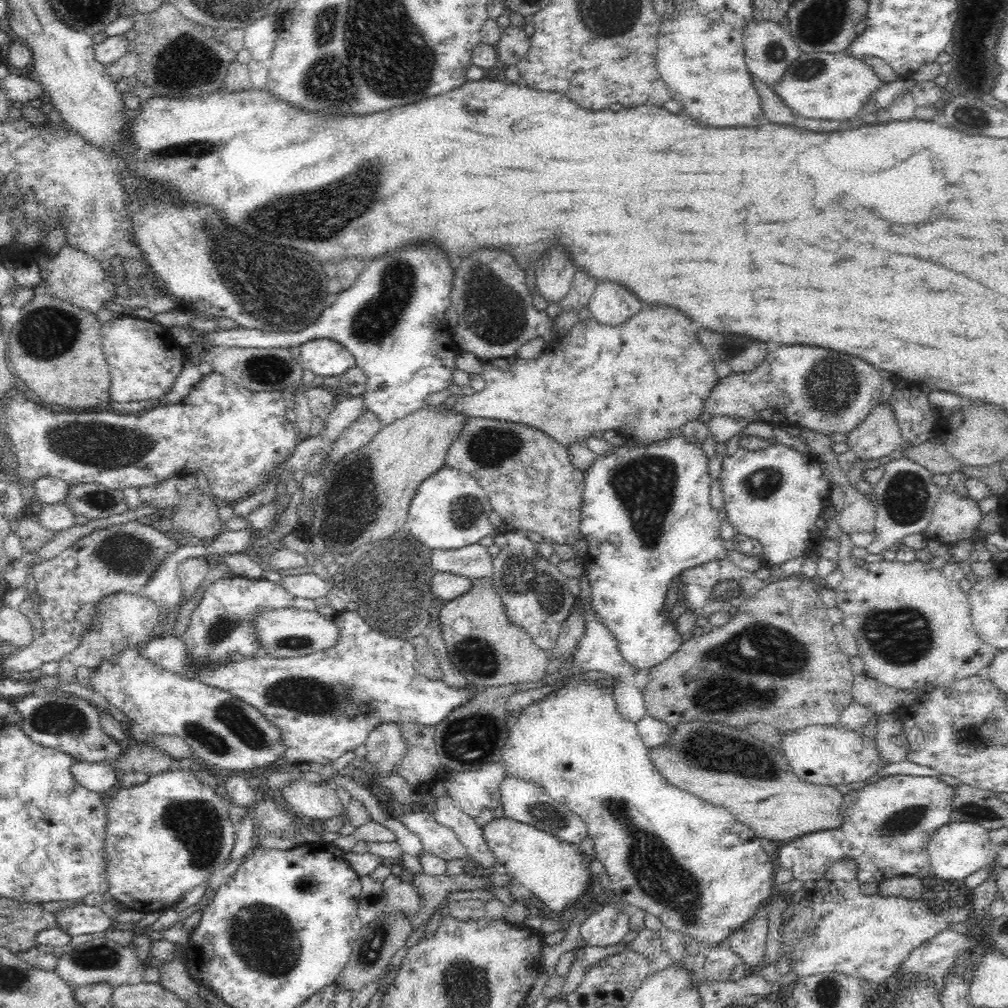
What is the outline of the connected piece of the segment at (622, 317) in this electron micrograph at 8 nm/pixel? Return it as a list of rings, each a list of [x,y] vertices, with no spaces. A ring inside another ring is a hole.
[[[598,284],[589,300],[590,317],[600,324],[620,326],[640,308],[646,308],[628,288],[620,284]]]

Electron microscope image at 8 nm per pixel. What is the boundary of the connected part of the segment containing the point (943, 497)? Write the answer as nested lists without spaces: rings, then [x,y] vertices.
[[[943,488],[924,534],[949,545],[959,540],[974,540],[972,534],[983,518],[977,504],[976,500]]]

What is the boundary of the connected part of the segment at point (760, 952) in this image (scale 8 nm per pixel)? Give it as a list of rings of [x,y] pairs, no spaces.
[[[762,905],[762,908],[754,914],[754,918],[750,918],[725,940],[732,947],[732,951],[744,959],[746,970],[762,965],[766,952],[767,930],[768,910]]]

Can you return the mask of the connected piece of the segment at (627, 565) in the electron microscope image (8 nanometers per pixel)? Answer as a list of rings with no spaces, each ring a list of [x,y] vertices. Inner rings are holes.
[[[678,435],[646,445],[627,441],[606,454],[597,455],[584,473],[580,532],[588,543],[590,563],[585,566],[585,572],[591,588],[591,605],[599,620],[612,632],[624,660],[640,672],[662,664],[683,644],[682,635],[674,627],[676,622],[667,618],[671,580],[695,566],[727,558],[729,552],[720,538],[722,520],[710,507],[708,460],[702,444]],[[611,534],[621,536],[617,547],[608,541]]]

